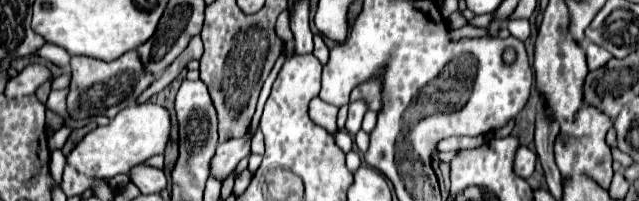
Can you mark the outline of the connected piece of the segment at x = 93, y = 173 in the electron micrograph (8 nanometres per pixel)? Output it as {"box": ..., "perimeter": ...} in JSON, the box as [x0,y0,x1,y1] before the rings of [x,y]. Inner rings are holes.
{"box":[67,104,169,180],"perimeter":[[[135,104],[121,110],[107,126],[91,130],[67,156],[67,164],[89,178],[109,180],[117,174],[129,174],[137,164],[143,164],[155,154],[163,154],[169,142],[169,112],[159,104]]]}

